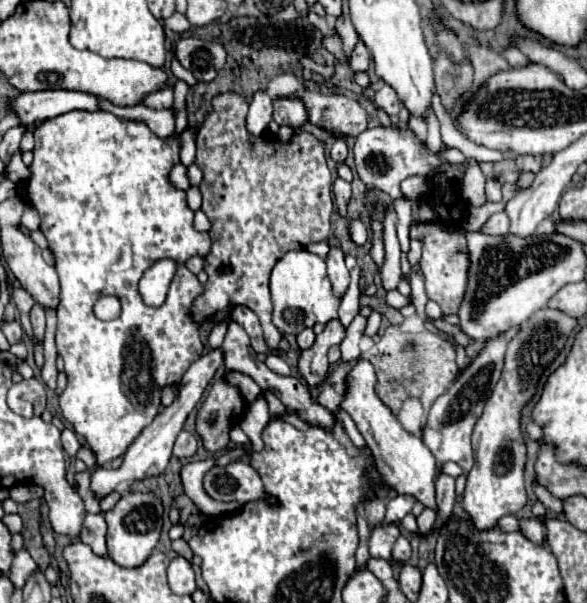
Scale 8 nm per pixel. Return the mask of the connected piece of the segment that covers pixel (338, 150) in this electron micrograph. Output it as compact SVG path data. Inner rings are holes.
M339 136L339 138L335 140L335 144L333 144L333 148L331 148L331 158L333 158L335 162L345 162L345 158L347 158L347 142L345 142L343 136Z

